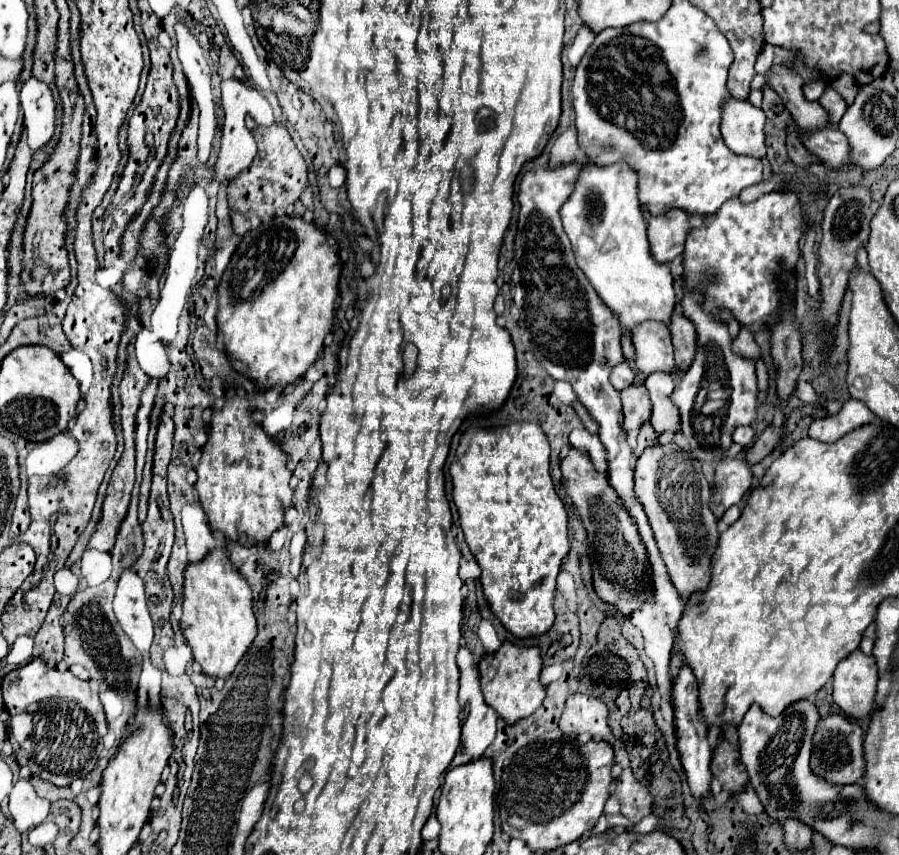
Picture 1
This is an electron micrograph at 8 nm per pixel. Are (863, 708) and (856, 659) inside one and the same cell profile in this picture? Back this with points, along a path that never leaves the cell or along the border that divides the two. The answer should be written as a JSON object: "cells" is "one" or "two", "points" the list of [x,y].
{"cells":"one","points":[[865,704]]}

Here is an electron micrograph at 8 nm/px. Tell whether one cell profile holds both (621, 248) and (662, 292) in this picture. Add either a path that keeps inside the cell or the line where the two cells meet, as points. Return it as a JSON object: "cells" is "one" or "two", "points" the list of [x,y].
{"cells":"one","points":[[643,272]]}

